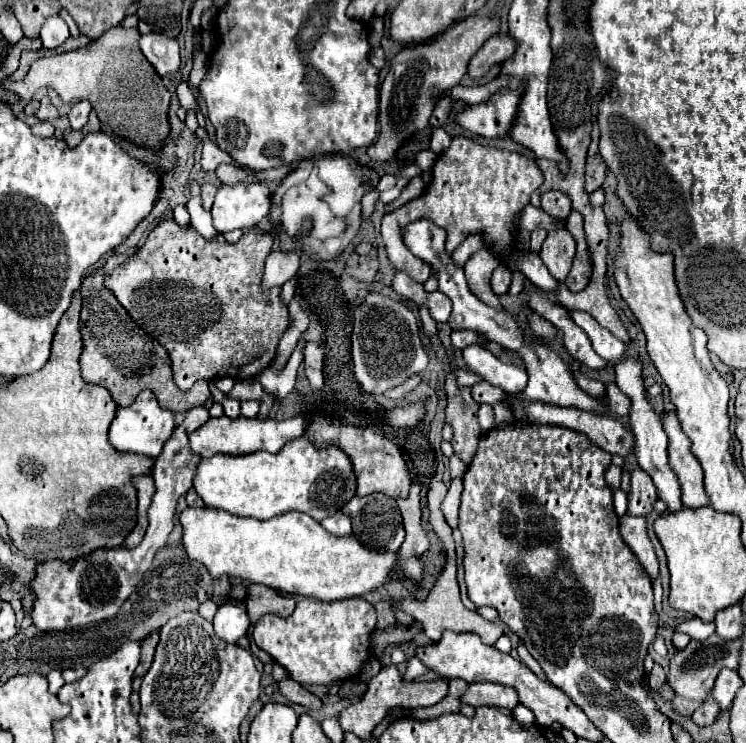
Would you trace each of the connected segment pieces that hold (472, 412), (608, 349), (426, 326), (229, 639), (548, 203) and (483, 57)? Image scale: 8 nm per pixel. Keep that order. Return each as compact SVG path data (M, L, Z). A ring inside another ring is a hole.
M447 375L445 381L445 389L447 389L447 409L445 409L445 421L453 427L453 453L465 463L469 465L479 439L481 439L481 429L477 425L477 409L479 403L471 399L471 389L459 389L455 383L453 375Z
M573 311L569 313L571 319L575 321L575 324L581 327L585 333L587 333L591 340L592 347L603 359L607 361L615 361L619 363L625 355L627 355L627 347L623 341L619 341L613 333L609 333L607 329L603 329L589 313L583 313L583 311Z
M421 309L419 315L421 315L421 321L423 321L423 331L425 331L425 335L427 335L429 339L433 339L433 337L437 335L437 323L429 317L429 313L427 313L425 309Z
M223 603L217 609L217 615L213 619L215 635L223 639L225 643L237 643L241 637L247 635L251 621L243 605L237 603Z
M547 191L541 195L541 209L553 217L569 217L571 199L559 191Z
M509 35L503 37L491 37L483 43L483 47L473 55L473 59L467 65L467 75L471 79L479 79L483 75L489 73L489 69L497 63L503 63L505 59L509 59L509 55L513 55L515 51L515 43Z

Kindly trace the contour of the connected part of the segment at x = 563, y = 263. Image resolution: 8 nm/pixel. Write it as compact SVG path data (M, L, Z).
M561 227L561 229L555 229L547 235L539 257L557 281L565 281L571 271L571 263L573 263L575 253L576 241L574 237L565 227Z

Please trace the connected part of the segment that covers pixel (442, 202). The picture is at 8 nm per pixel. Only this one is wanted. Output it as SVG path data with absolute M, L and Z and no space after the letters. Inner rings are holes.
M465 135L453 137L451 147L443 153L443 159L441 155L437 157L431 173L431 183L425 187L423 195L383 217L381 237L389 263L397 271L405 271L417 283L425 283L431 277L433 267L423 259L417 259L401 241L401 231L419 219L429 219L447 233L447 255L451 255L467 237L479 235L485 247L503 263L503 257L511 257L517 249L517 219L521 211L531 203L531 193L543 181L545 177L535 165L535 159L481 145Z

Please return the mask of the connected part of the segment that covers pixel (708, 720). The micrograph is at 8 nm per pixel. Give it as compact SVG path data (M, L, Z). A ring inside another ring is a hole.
M711 695L703 701L703 705L691 715L693 717L693 721L699 725L699 727L705 727L705 725L713 725L713 721L717 719L717 715L719 715L719 707L717 707L717 703L713 703L713 699L711 699Z

